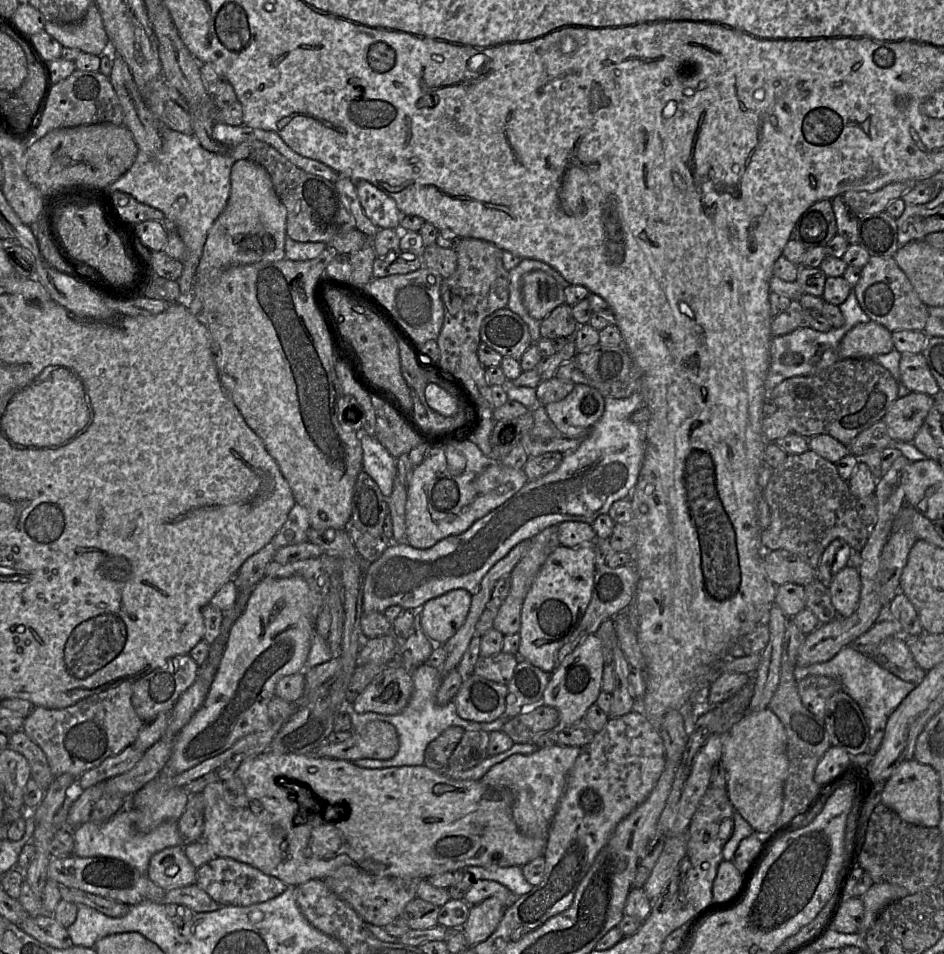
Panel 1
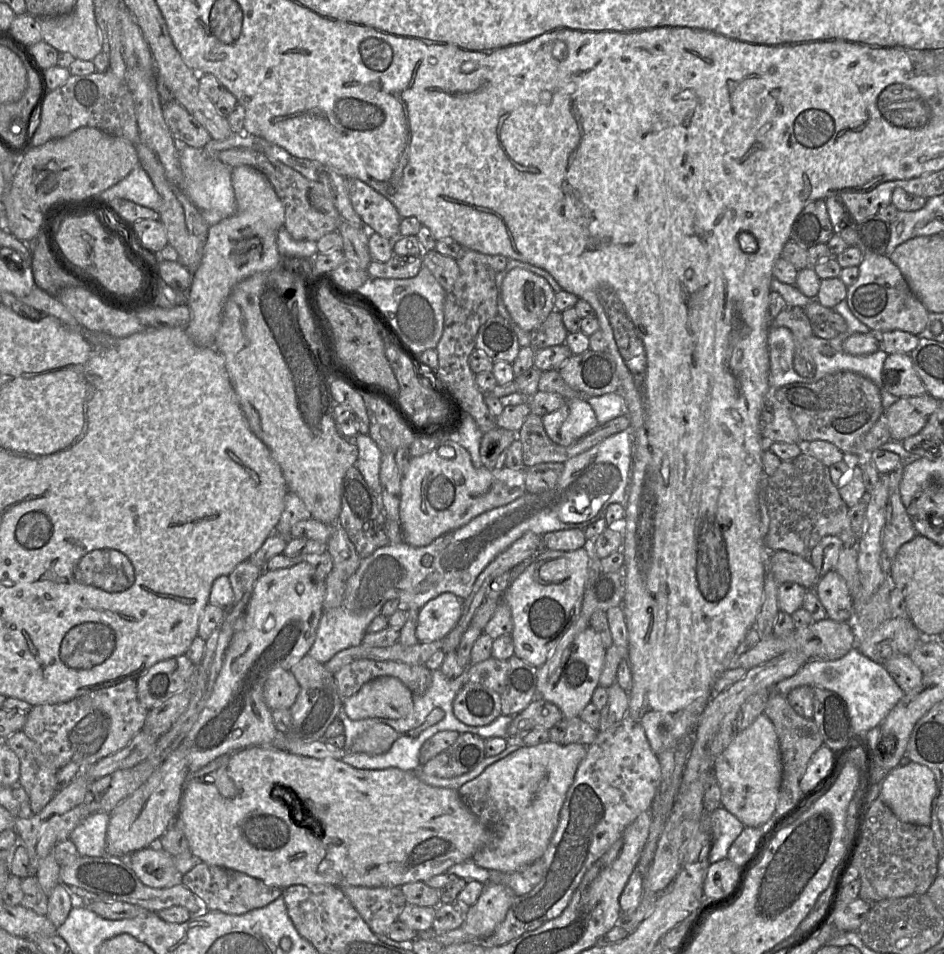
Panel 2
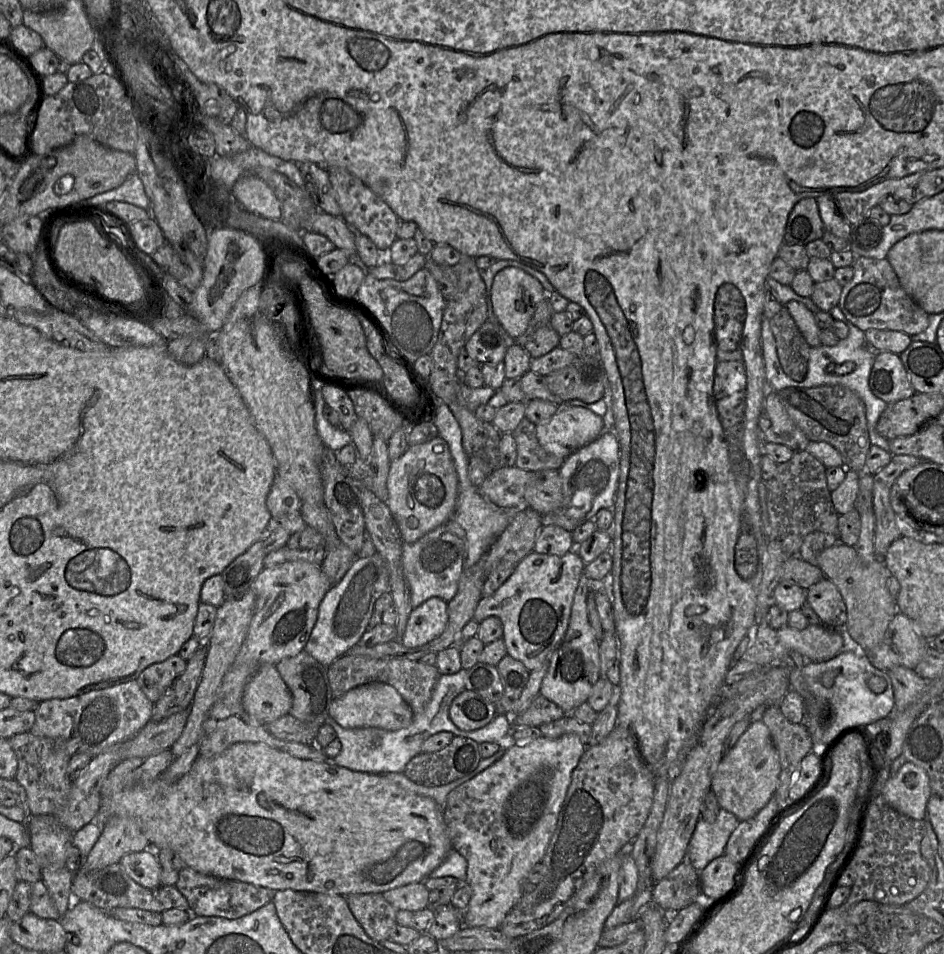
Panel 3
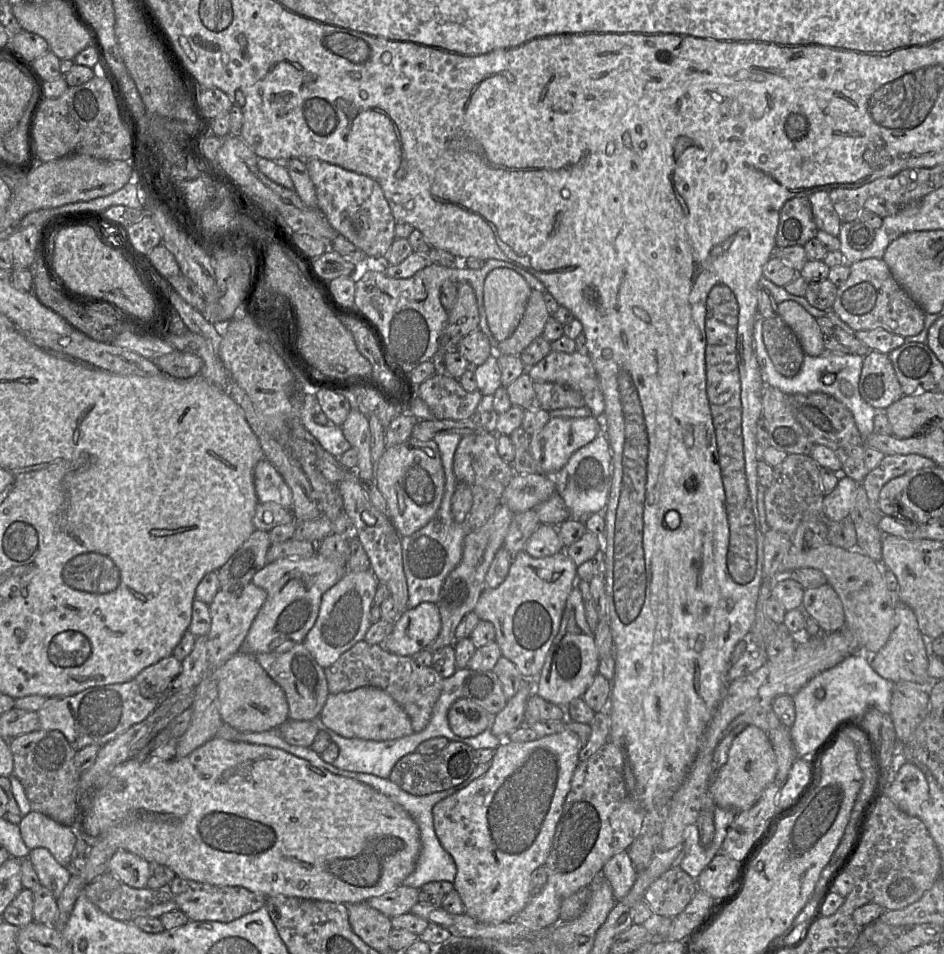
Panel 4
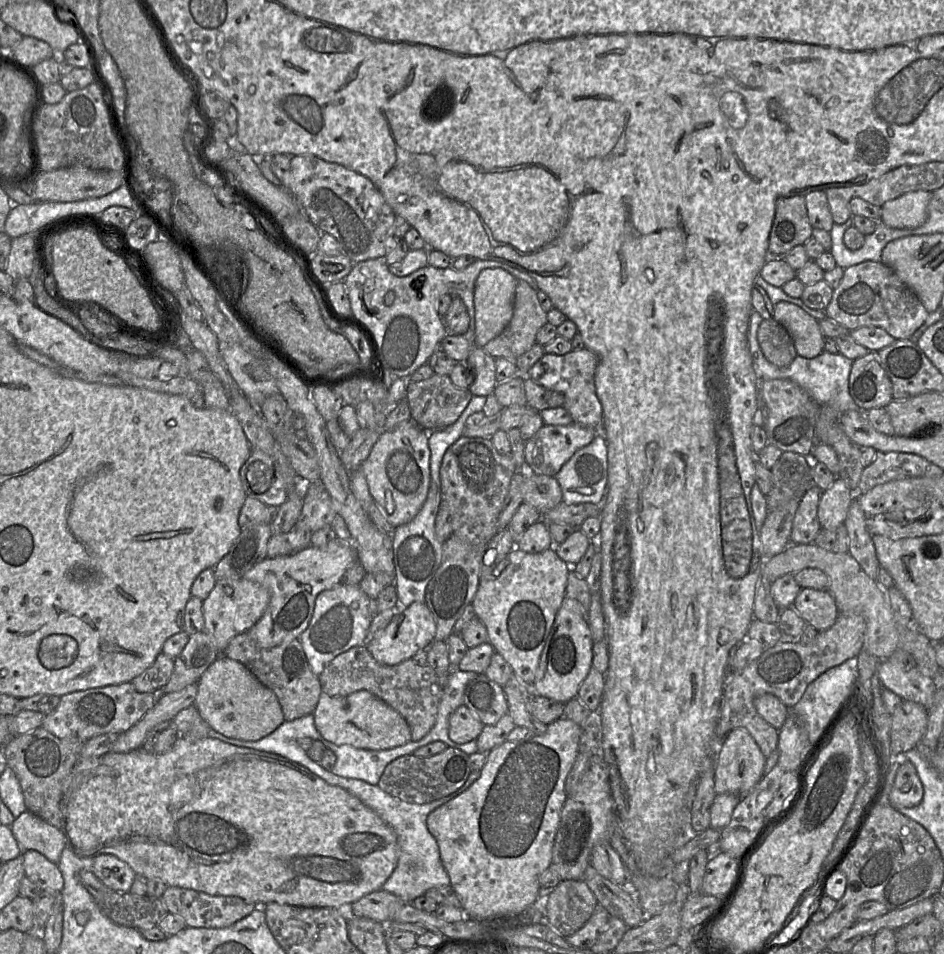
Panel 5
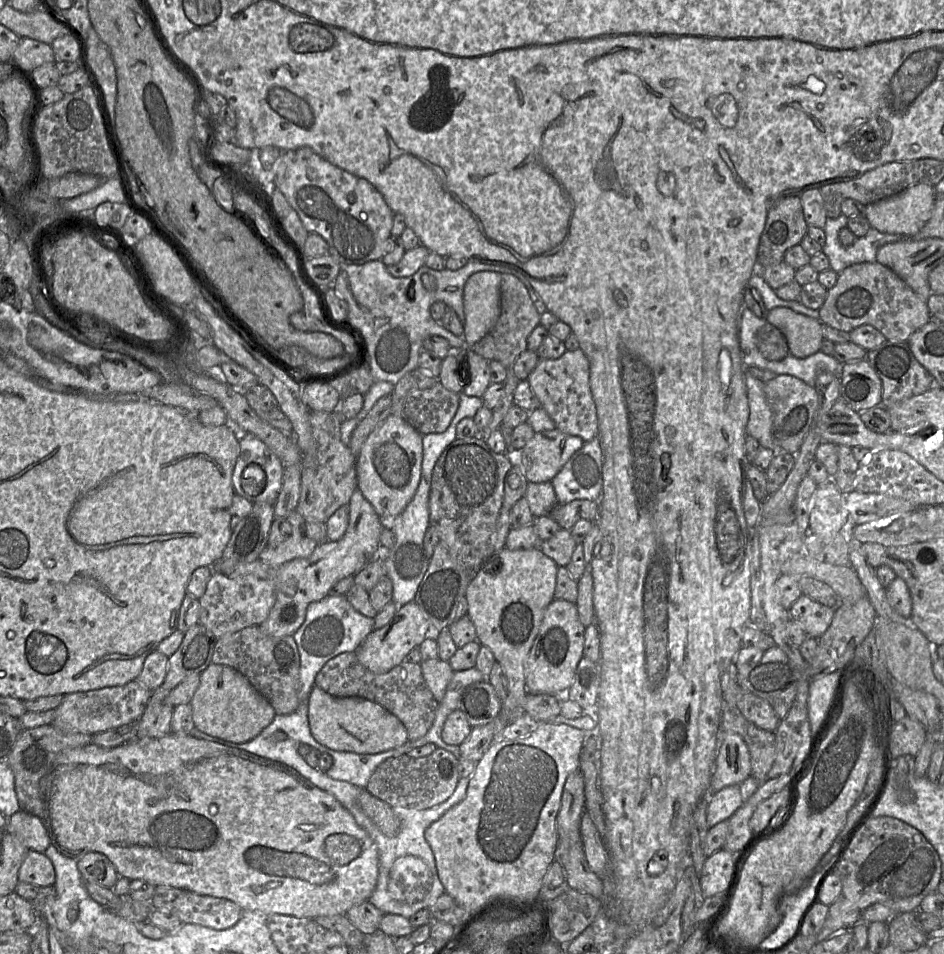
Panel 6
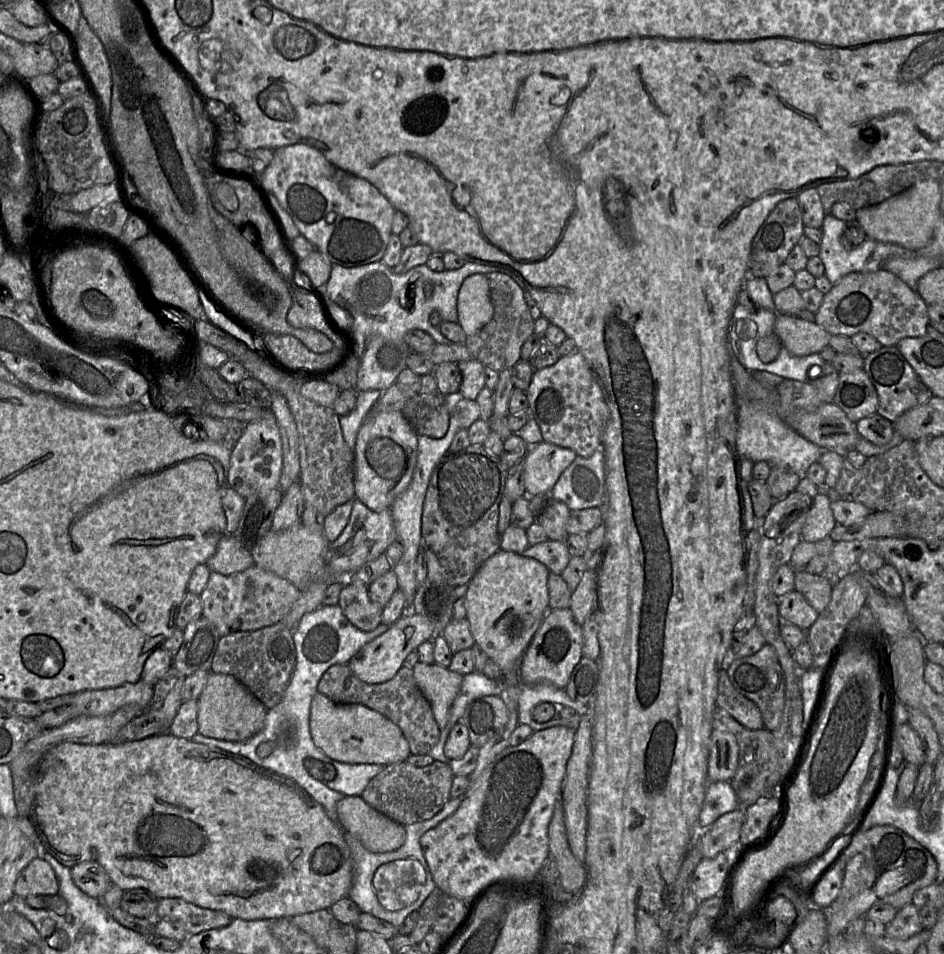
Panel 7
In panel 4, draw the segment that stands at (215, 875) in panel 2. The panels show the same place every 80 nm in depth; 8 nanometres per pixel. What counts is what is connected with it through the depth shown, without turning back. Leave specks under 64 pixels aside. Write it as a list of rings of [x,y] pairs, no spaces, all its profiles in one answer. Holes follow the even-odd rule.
[[[178,876],[174,877],[168,889],[177,904],[177,909],[183,912],[190,921],[229,923],[260,909],[267,901],[264,895],[242,887],[215,886]]]

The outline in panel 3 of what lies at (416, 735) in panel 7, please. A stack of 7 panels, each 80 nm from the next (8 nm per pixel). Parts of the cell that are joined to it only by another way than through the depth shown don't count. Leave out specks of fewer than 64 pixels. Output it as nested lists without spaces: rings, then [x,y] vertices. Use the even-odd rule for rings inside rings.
[[[344,654],[327,667],[327,675],[334,698],[344,695],[354,687],[372,682],[382,682],[393,686],[409,705],[413,714],[416,714],[422,712],[430,701],[441,674],[435,666],[423,664],[419,660],[369,658]]]

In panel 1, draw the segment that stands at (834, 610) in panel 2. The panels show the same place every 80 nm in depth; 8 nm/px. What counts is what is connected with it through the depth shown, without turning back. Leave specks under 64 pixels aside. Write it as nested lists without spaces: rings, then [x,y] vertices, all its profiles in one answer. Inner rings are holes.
[[[847,566],[838,572],[828,585],[837,615],[849,617],[858,606],[861,578],[857,567]]]

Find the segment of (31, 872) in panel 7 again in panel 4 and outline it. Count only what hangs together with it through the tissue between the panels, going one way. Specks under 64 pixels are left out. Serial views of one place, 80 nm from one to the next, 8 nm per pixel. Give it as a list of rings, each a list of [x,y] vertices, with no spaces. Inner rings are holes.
[[[45,848],[30,850],[27,858],[31,861],[40,884],[58,899],[71,877],[66,867],[59,865]]]

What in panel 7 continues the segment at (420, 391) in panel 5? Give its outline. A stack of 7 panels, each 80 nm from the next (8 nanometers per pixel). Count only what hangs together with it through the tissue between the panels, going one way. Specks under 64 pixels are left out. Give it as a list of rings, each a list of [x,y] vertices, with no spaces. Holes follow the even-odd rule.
[[[438,390],[432,394],[418,393],[408,399],[401,413],[417,435],[440,439],[449,428],[445,396]]]

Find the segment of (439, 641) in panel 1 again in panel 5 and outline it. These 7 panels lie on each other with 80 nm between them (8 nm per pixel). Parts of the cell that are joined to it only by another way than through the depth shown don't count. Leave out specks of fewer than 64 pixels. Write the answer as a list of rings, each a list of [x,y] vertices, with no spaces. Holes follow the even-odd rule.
[[[413,602],[408,607],[401,607],[390,624],[377,635],[366,641],[371,655],[381,664],[396,665],[411,659],[415,653],[427,649],[435,641],[436,623],[432,613],[424,602]]]

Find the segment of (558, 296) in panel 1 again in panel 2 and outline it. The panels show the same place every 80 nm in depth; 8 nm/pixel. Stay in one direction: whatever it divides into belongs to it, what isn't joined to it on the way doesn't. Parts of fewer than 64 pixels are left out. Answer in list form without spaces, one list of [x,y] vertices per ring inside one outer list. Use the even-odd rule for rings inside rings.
[[[513,268],[504,277],[500,297],[514,324],[530,333],[555,309],[555,291],[541,276]]]

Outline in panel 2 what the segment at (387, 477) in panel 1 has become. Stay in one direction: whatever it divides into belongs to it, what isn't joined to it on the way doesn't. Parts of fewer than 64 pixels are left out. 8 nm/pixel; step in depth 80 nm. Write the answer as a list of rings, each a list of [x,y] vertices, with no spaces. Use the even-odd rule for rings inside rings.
[[[359,433],[353,438],[348,439],[354,442],[358,450],[358,457],[354,467],[360,471],[368,485],[376,493],[381,493],[379,478],[381,449],[368,434]]]

